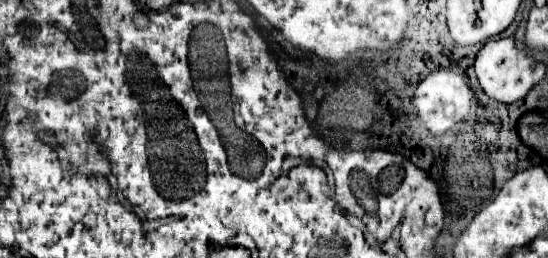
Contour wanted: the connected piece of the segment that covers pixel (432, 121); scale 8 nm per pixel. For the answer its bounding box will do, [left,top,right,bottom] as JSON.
[412,70,472,136]

